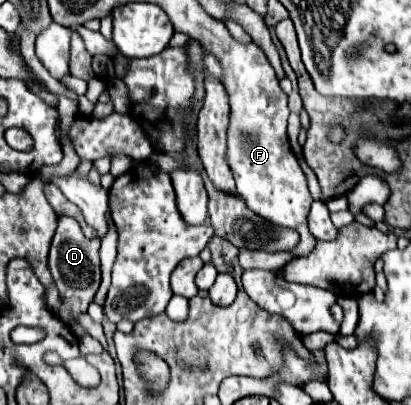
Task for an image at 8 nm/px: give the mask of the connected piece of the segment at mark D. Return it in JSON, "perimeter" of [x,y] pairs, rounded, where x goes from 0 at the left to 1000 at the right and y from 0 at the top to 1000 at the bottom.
{"perimeter":[[[144,536],[144,560],[134,570],[134,585],[124,595],[124,625],[119,625],[119,664],[134,689],[134,704],[144,714],[148,758],[139,768],[139,783],[173,802],[173,783],[207,773],[231,719],[246,699],[246,649],[241,649],[241,590],[212,590],[197,575],[197,560],[173,536]]]}

